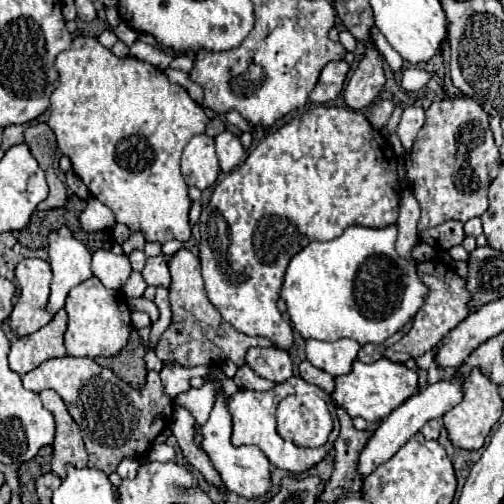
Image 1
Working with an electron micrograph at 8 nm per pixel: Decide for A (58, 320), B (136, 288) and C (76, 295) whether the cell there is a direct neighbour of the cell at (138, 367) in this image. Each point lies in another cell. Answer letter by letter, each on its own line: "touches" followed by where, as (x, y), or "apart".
A: apart
B: apart
C: touches (117, 351)

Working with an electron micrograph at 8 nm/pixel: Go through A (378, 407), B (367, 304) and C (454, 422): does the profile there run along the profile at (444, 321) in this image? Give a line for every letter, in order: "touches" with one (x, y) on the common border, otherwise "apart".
A: touches (379, 359)
B: touches (422, 283)
C: apart

